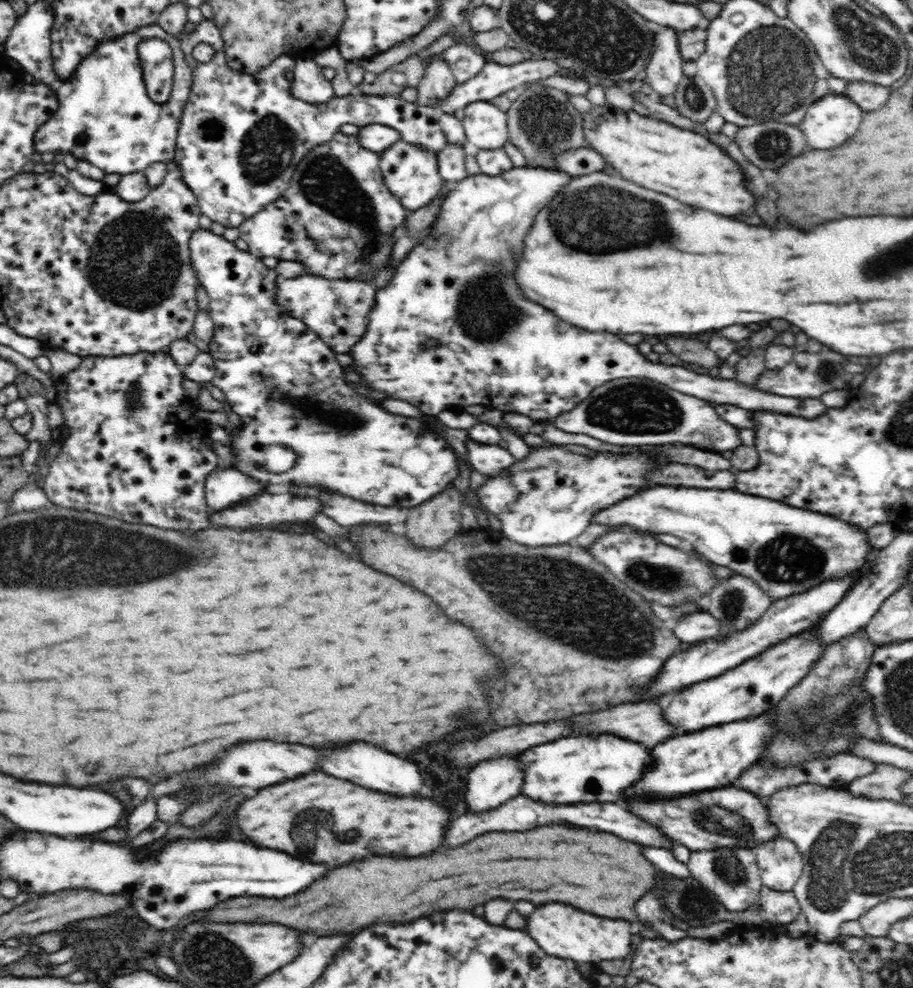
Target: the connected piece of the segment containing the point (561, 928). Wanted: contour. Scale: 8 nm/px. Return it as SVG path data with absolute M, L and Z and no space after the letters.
M546 904L528 916L528 936L540 945L549 956L575 960L577 963L595 965L602 960L619 961L628 958L633 952L632 936L636 926L626 920L610 920L576 910L566 904Z

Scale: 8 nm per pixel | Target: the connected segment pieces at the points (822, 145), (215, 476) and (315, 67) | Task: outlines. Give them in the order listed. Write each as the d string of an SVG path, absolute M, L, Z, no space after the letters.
M829 93L810 105L798 128L816 150L830 150L844 144L858 132L862 110L845 94Z
M234 467L218 468L212 472L204 484L206 504L212 511L224 510L232 504L248 502L256 498L260 492L268 492L266 485L252 476L243 474Z
M314 58L296 59L292 71L292 95L310 104L326 104L332 100L332 83L324 76L321 65Z

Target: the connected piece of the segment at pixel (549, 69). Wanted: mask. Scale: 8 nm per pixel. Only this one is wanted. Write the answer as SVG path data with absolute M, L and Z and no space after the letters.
M524 60L519 63L514 62L512 65L503 65L500 63L487 62L484 68L474 78L470 78L463 83L457 83L456 88L444 98L444 100L438 100L434 102L432 108L438 109L443 113L453 114L458 108L464 108L467 104L477 100L490 101L500 94L505 94L508 90L521 89L526 82L535 82L542 80L542 78L548 78L560 74L562 67L553 60Z

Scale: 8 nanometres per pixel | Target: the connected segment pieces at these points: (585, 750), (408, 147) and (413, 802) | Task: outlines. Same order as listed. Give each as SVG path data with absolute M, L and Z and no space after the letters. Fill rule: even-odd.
M608 734L560 738L528 748L517 757L523 770L521 795L544 804L616 802L620 792L630 788L650 762L648 752L640 744Z
M402 140L380 153L380 170L384 181L392 195L401 202L402 207L412 213L428 206L438 198L442 190L442 177L437 163L437 155L421 146L416 146Z
M314 772L284 784L260 790L236 810L238 828L256 844L288 852L300 860L318 860L342 866L368 856L418 856L440 848L444 828L454 813L446 804L430 798L400 798L374 792L338 780L324 772ZM296 818L296 844L292 838Z

